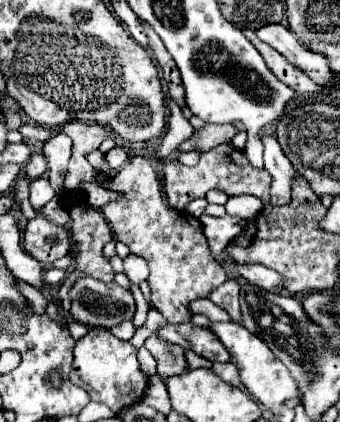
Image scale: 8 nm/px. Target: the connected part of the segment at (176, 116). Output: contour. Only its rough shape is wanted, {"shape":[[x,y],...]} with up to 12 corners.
{"shape":[[173,100],[169,130],[163,136],[159,156],[165,160],[181,142],[191,138],[193,126],[183,118]]}

